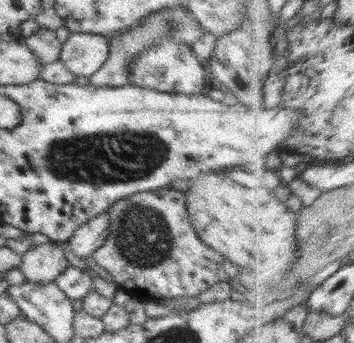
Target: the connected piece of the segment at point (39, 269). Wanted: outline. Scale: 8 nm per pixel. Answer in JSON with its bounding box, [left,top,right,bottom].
[19,241,70,284]

